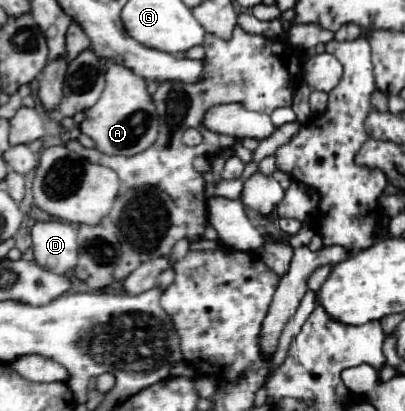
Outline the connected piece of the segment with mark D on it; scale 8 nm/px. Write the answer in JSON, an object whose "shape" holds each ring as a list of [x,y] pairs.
{"shape":[[[37,221],[31,227],[37,265],[51,273],[69,273],[77,265],[77,227],[65,221]]]}

